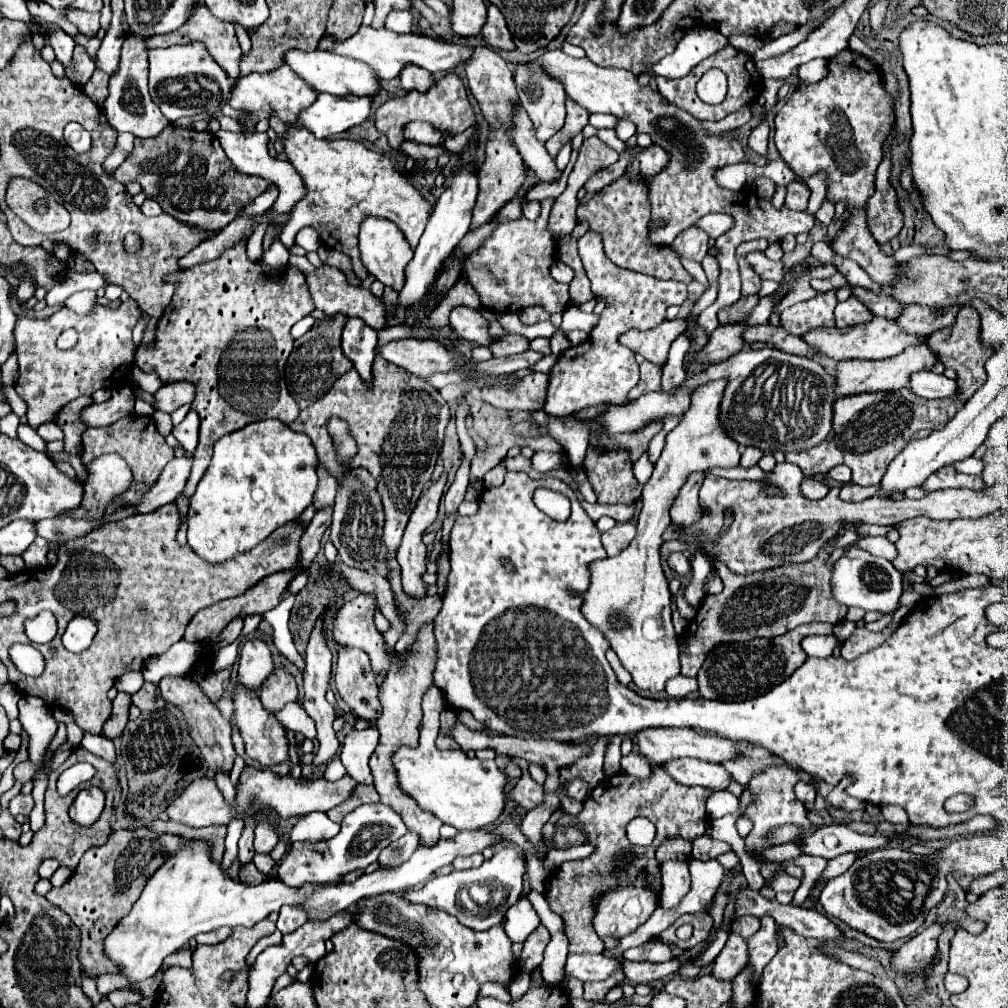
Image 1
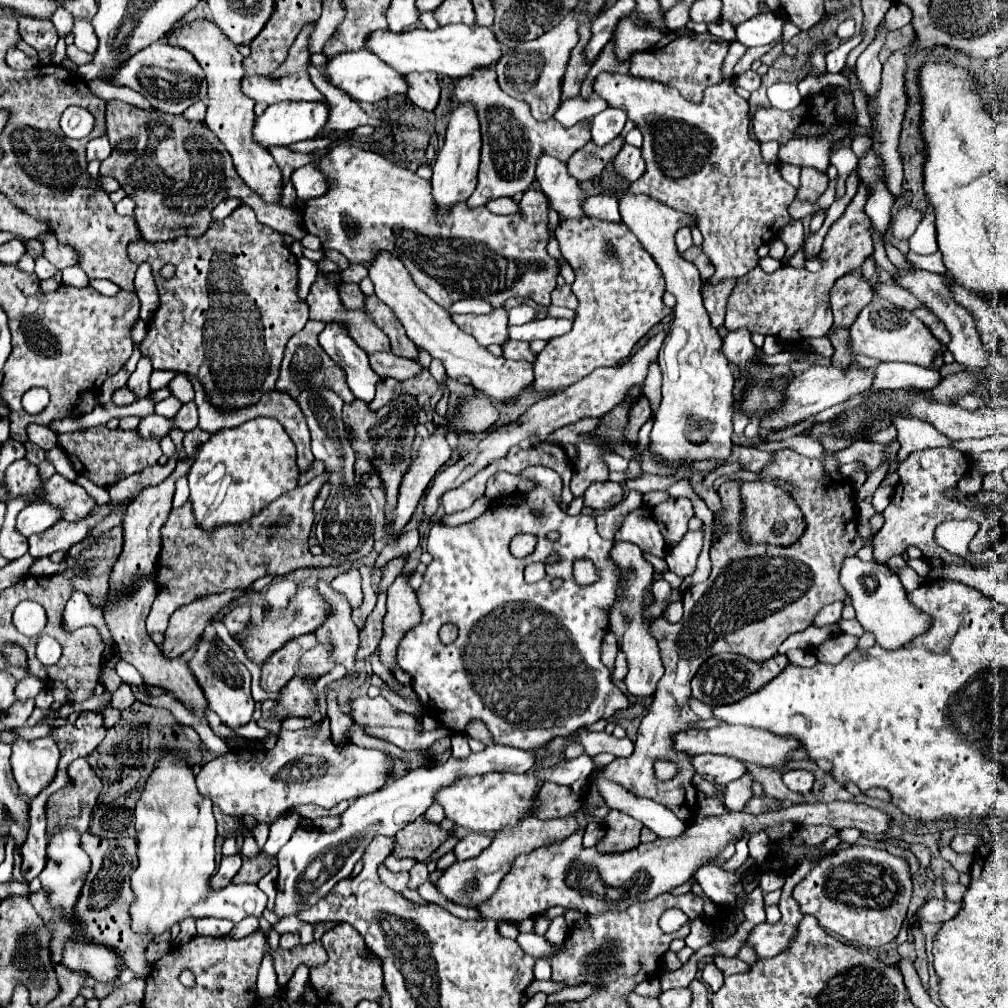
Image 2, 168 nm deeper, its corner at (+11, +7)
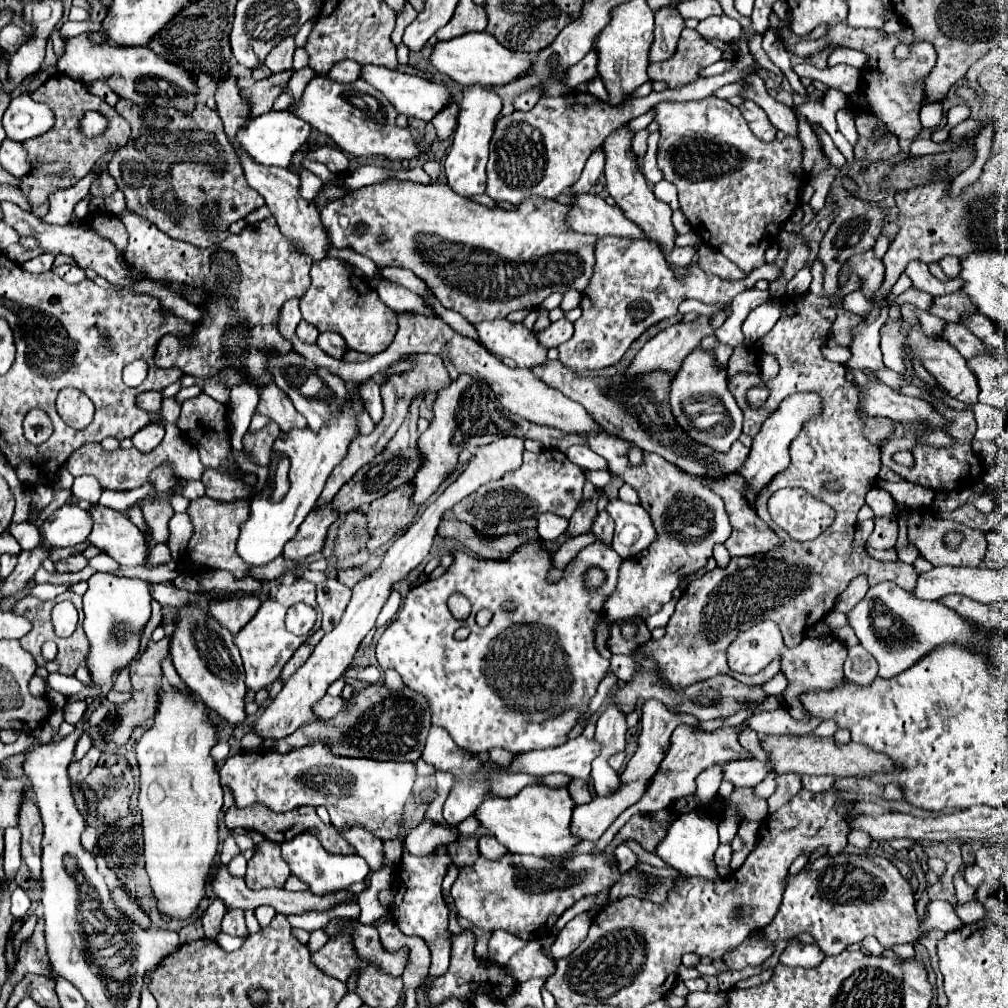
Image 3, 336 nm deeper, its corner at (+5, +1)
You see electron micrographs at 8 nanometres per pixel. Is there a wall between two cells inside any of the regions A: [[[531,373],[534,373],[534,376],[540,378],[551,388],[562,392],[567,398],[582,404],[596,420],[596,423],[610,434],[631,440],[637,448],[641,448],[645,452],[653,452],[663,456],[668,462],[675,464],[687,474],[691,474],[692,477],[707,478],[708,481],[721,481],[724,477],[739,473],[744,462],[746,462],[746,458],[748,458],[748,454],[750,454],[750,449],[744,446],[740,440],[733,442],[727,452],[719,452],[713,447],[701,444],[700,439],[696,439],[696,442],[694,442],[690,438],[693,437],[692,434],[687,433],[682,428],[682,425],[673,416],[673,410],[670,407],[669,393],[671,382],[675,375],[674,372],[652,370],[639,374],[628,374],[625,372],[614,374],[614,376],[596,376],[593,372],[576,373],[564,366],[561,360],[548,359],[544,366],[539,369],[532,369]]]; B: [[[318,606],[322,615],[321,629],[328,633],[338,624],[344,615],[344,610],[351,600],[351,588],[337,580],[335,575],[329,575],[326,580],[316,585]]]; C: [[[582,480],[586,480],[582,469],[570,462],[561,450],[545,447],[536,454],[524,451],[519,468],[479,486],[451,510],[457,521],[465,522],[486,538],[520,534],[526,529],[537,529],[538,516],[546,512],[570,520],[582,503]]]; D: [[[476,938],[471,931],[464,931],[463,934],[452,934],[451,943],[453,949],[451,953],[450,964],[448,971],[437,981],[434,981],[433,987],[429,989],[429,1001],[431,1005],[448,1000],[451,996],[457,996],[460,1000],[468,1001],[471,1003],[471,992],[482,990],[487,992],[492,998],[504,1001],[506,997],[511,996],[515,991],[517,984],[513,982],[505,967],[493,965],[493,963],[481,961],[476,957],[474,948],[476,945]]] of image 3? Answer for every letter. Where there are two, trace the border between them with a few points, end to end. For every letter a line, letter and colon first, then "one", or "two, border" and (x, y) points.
A: one
B: one
C: one
D: one

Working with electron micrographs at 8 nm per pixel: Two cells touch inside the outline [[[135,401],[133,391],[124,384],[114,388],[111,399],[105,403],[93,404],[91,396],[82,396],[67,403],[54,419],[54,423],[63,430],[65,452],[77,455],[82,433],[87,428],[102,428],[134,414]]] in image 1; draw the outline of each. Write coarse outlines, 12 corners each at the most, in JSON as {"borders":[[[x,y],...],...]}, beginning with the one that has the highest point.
{"borders":[[[128,384],[112,390],[109,401],[83,408],[88,428],[111,425],[134,414]],[[91,396],[67,403],[54,419],[63,430],[64,450],[77,455],[82,433],[88,428],[80,420]]]}

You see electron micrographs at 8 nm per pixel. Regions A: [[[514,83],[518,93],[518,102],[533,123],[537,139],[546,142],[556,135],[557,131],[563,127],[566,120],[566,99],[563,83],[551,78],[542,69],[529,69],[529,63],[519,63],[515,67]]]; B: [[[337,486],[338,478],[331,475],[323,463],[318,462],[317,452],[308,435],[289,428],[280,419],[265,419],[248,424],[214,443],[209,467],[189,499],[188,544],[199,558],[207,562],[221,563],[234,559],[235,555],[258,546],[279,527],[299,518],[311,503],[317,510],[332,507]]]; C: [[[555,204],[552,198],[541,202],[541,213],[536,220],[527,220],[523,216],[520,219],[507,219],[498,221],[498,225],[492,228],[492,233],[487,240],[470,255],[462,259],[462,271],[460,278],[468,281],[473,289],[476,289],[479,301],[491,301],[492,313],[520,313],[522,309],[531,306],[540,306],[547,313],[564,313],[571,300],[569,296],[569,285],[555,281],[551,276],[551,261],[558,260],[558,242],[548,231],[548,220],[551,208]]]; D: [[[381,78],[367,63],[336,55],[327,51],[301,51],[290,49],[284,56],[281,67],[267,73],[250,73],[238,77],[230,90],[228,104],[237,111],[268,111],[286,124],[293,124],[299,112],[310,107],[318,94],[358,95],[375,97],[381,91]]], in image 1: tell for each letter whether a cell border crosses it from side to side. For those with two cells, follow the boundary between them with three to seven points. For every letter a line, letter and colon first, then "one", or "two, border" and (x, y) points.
A: one
B: two, border (317, 461), (315, 466), (317, 484), (312, 502)
C: one
D: two, border (284, 64), (301, 78), (318, 93)

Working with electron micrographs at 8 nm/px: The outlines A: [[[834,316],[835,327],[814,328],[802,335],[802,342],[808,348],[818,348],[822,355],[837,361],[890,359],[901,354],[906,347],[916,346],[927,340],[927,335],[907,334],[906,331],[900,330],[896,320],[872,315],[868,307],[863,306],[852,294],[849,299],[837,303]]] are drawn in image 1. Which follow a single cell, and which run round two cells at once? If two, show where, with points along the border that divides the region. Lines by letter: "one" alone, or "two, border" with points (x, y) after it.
A: two, border (873, 315), (872, 319), (866, 322), (845, 327), (836, 326)

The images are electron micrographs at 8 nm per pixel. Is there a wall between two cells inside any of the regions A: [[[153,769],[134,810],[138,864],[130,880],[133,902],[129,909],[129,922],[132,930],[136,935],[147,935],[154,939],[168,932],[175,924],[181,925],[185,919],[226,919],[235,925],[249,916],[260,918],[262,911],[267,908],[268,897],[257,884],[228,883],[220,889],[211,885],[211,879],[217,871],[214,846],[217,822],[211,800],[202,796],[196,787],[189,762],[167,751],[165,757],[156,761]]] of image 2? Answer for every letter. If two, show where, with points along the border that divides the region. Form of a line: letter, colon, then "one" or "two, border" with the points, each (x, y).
A: one

